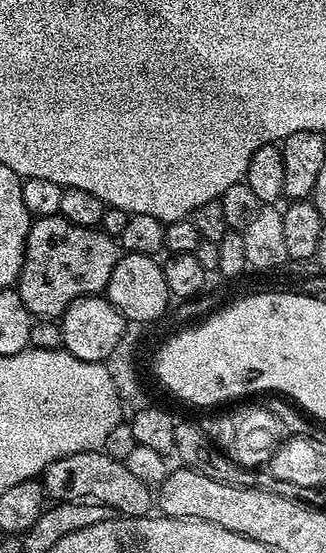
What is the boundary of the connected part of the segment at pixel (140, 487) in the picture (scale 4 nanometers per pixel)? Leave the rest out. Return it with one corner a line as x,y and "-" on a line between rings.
103,451
66,455
47,465
42,474
44,492
53,502
81,501
105,505
122,517
146,517
154,509
154,493
142,479
137,479
123,461

